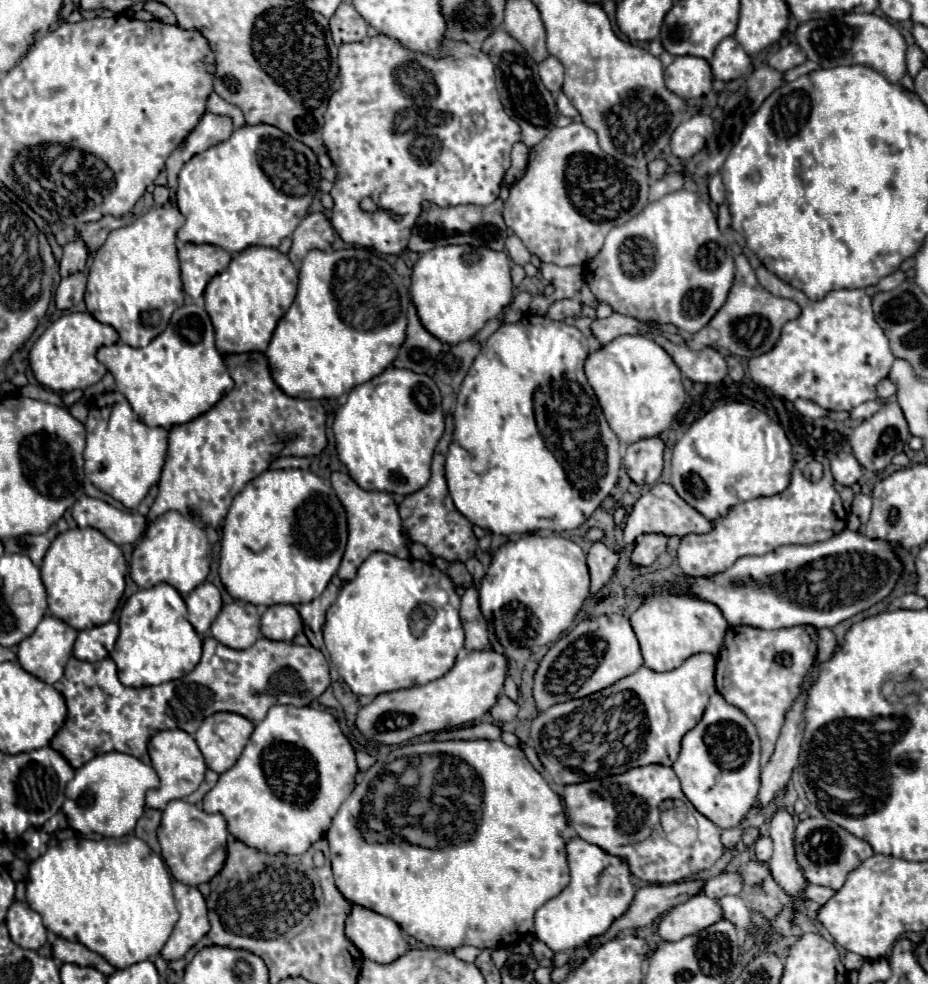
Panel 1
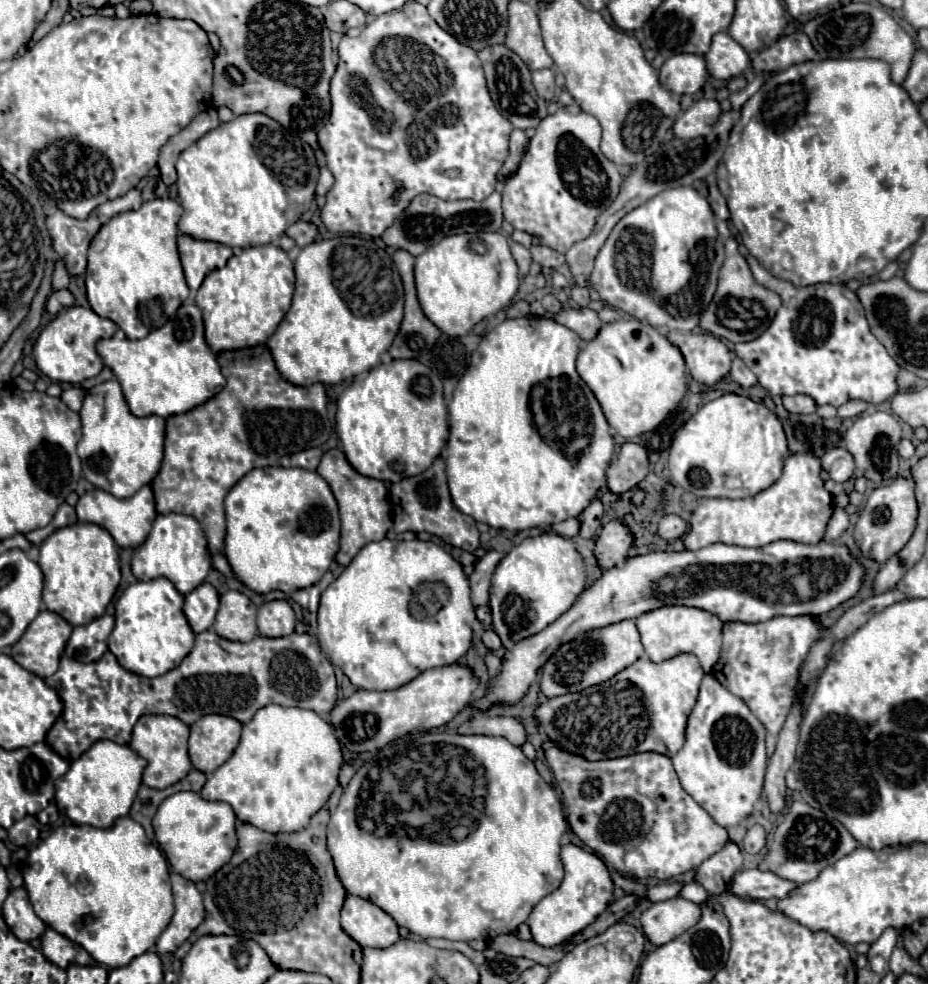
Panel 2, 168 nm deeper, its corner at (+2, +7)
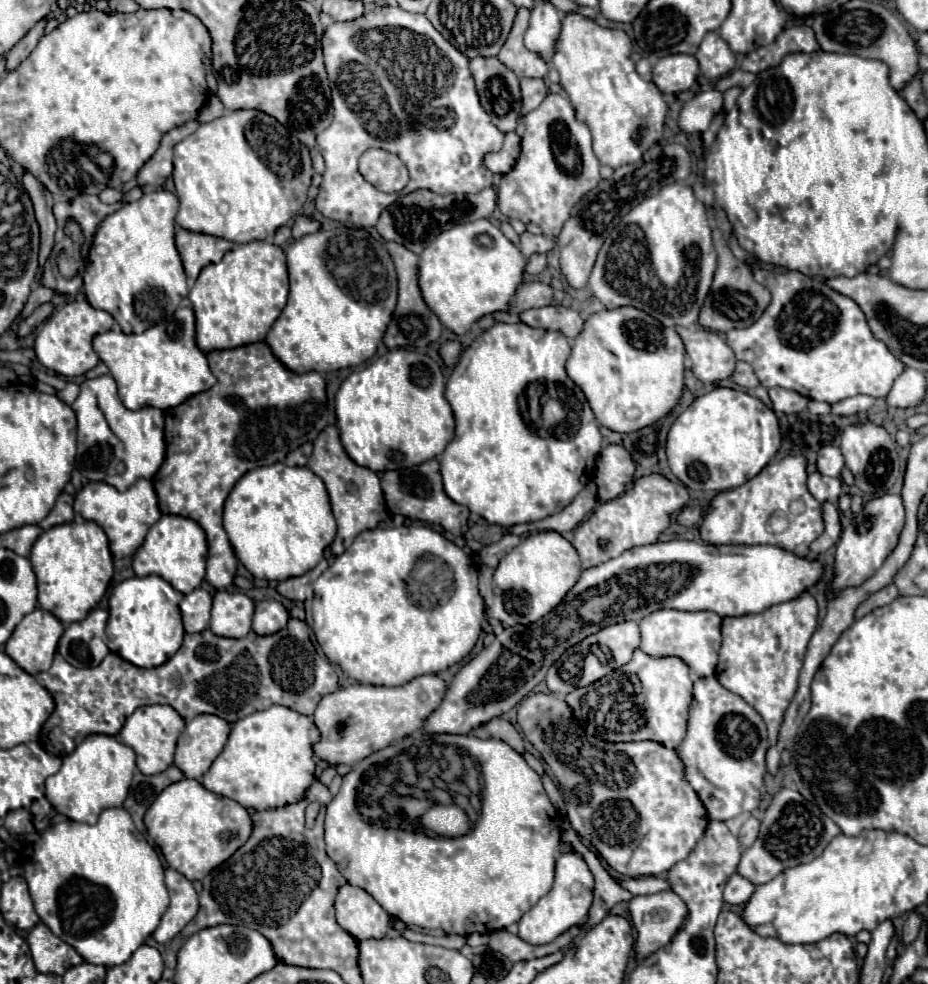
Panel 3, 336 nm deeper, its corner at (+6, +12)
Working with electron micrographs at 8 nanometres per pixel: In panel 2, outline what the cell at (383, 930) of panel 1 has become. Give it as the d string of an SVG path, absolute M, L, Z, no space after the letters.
M348 895L344 901L342 929L362 947L386 949L400 939L396 921L374 903L356 895Z

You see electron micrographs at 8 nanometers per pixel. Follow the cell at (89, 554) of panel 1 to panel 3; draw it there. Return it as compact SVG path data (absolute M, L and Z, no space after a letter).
M88 520L60 524L42 532L32 546L30 564L36 574L40 608L58 616L62 624L84 620L106 594L114 572L108 538L98 524Z

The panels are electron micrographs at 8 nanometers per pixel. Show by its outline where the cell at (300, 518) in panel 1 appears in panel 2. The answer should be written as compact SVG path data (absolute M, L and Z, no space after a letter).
M262 467L246 473L226 495L224 501L226 523L230 513L230 525L226 529L224 553L232 567L232 573L248 589L256 593L270 591L298 591L310 585L316 585L322 575L328 571L340 539L340 517L336 499L328 483L314 471L300 467Z

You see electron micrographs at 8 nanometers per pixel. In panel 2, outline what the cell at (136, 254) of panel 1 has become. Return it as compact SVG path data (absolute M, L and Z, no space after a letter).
M152 199L146 201L140 211L126 211L112 217L90 243L86 269L88 303L100 317L114 321L128 339L144 339L150 331L162 327L188 297L188 285L176 243L181 215L182 207L174 199Z

